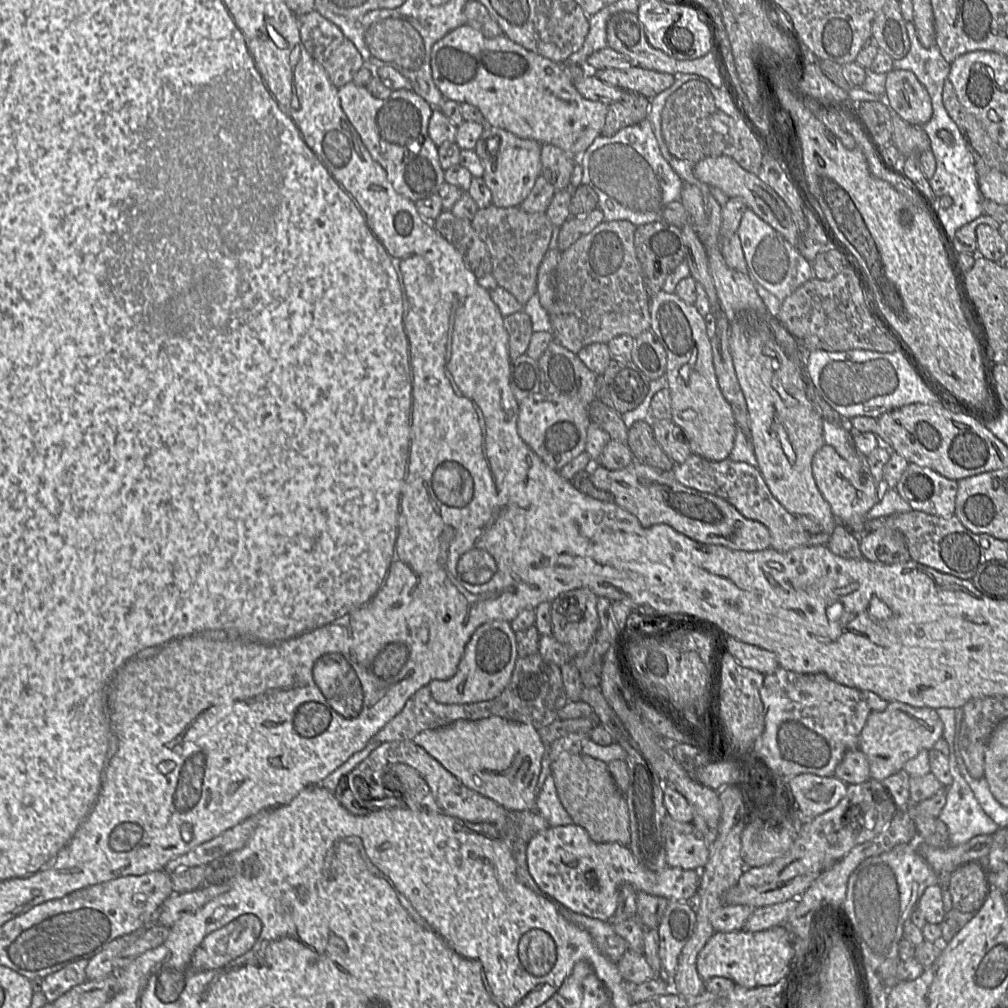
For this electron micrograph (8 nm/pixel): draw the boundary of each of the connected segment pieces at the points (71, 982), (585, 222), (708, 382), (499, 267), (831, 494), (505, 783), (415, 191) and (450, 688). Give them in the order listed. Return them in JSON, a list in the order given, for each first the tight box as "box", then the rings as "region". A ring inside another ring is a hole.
[{"box":[42,959,89,1002],"region":[[[89,959],[71,963],[43,978],[42,991],[47,1002],[53,1002],[73,987],[87,981],[86,967]]]},{"box":[558,208,605,251],"region":[[[596,208],[586,215],[570,217],[560,228],[558,250],[565,251],[603,221],[605,221],[604,213],[600,208]]]},{"box":[650,290,738,461],"region":[[[661,290],[650,298],[650,318],[650,330],[667,355],[665,376],[668,380],[673,423],[680,427],[681,436],[693,454],[709,461],[729,458],[738,426],[731,405],[718,386],[704,317],[695,305],[686,304],[675,293],[669,294]],[[688,408],[694,411],[691,420],[682,417],[682,411]]]},{"box":[471,204,554,304],"region":[[[493,204],[478,209],[471,220],[491,256],[492,275],[498,286],[506,289],[522,304],[536,294],[539,266],[549,250],[554,225],[546,212],[528,213],[519,206],[500,208]]]},{"box":[812,444,879,536],"region":[[[824,444],[812,459],[812,473],[817,488],[830,505],[838,523],[845,525],[857,536],[867,534],[864,533],[866,515],[879,501],[877,483],[870,473],[867,457],[864,457],[864,468],[855,470],[832,446]]]},{"box":[412,716,547,811],"region":[[[498,716],[458,720],[444,727],[425,730],[412,741],[425,749],[466,787],[508,811],[536,809],[537,783],[547,746],[532,725]]]},{"box":[338,81,445,202],"region":[[[353,81],[339,88],[338,96],[351,125],[372,158],[385,170],[397,193],[412,202],[438,193],[445,179],[438,147],[428,133],[434,107],[412,89],[393,90],[388,98],[379,99]]]},{"box":[429,620,518,704],"region":[[[494,620],[478,627],[465,646],[456,673],[447,680],[432,680],[429,687],[432,697],[443,704],[467,704],[492,700],[508,685],[515,661],[518,658],[515,632],[508,621]]]}]

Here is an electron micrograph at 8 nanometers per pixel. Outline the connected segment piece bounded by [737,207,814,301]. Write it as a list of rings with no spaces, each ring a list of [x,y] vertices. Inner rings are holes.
[[[749,207],[743,213],[737,233],[747,262],[748,274],[755,284],[764,287],[780,301],[814,277],[811,262]]]

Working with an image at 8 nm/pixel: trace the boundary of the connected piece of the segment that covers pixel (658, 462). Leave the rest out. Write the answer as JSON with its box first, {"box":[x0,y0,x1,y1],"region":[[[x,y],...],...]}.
{"box":[626,420,676,473],"region":[[[650,420],[635,422],[628,429],[626,444],[635,461],[669,473],[676,465],[657,443]]]}

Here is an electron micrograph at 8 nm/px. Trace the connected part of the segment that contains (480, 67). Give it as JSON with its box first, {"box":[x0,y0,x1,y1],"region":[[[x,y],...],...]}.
{"box":[430,24,609,158],"region":[[[468,24],[459,26],[447,33],[443,38],[438,40],[433,45],[430,64],[433,81],[445,99],[454,100],[458,103],[466,102],[477,107],[481,111],[486,125],[505,129],[520,138],[536,140],[540,144],[554,145],[574,158],[578,158],[602,133],[609,105],[600,101],[592,101],[582,97],[575,88],[574,81],[565,71],[565,66],[563,66],[563,64],[556,63],[548,58],[525,49],[523,46],[515,43],[504,34],[501,36],[489,38],[481,31],[471,27]]]}

